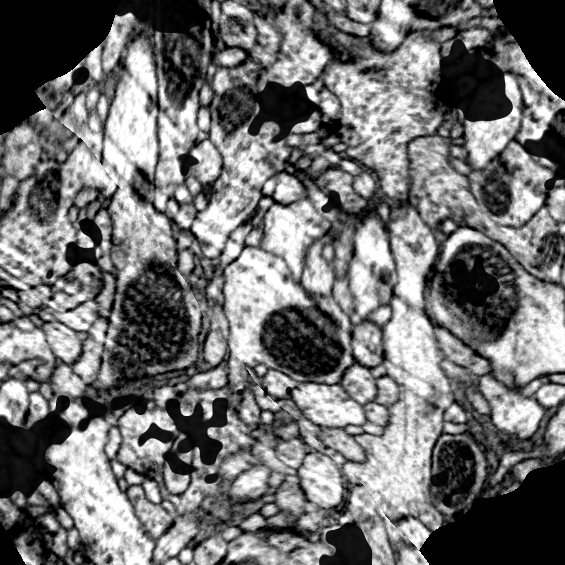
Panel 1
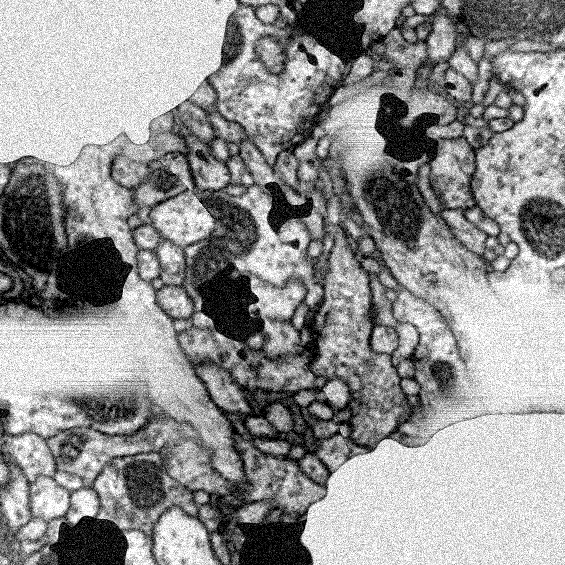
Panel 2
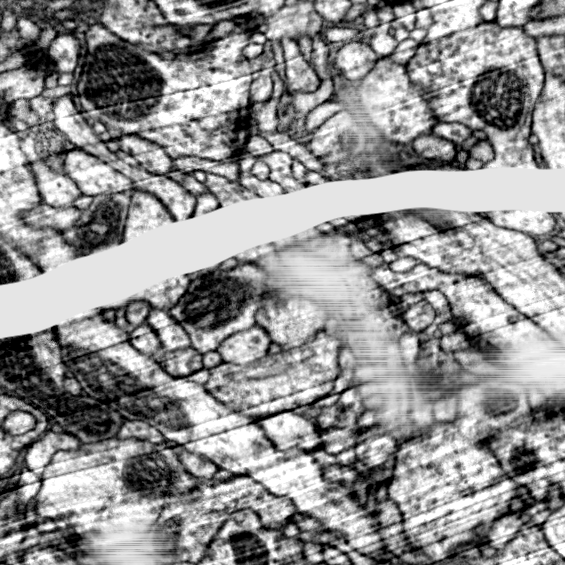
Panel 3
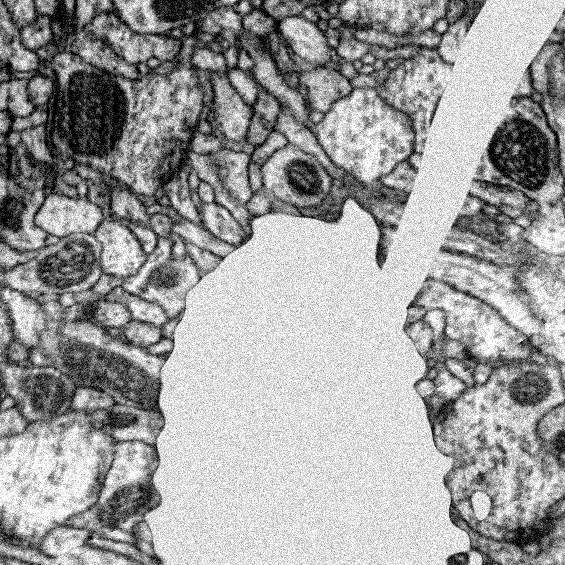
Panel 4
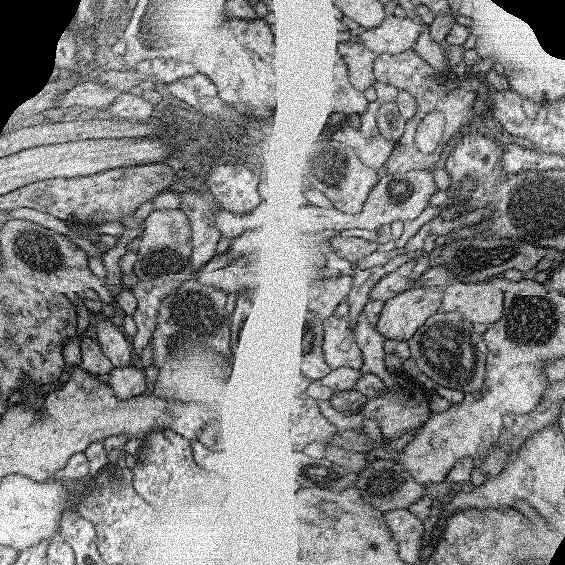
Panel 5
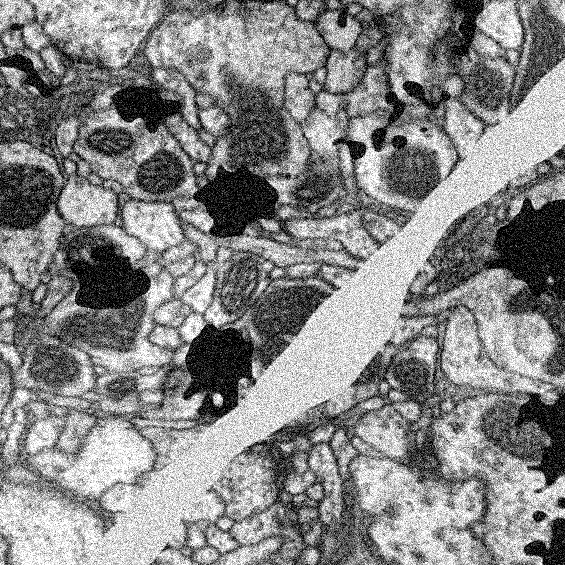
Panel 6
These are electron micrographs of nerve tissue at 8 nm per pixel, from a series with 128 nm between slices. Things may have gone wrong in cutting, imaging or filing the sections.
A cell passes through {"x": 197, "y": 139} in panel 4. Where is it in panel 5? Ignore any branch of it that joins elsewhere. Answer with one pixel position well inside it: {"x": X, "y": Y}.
{"x": 441, "y": 178}

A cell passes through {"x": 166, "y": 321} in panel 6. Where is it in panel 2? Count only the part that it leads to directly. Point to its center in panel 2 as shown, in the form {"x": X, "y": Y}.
{"x": 148, "y": 268}

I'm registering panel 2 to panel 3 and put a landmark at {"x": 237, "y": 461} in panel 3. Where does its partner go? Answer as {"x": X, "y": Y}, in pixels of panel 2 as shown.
{"x": 178, "y": 408}

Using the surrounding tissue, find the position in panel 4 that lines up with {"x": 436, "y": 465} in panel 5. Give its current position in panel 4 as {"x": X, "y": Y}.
{"x": 25, "y": 355}

